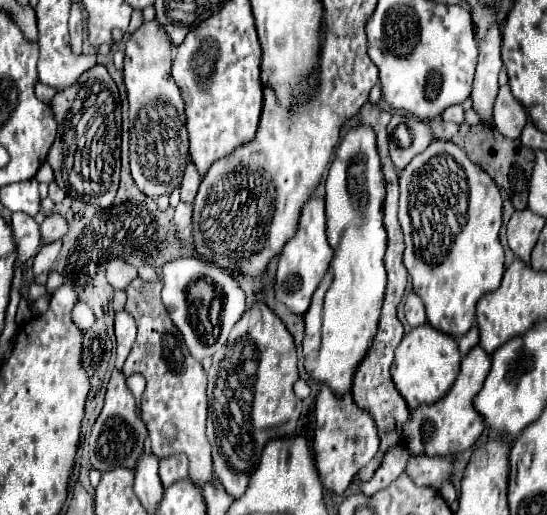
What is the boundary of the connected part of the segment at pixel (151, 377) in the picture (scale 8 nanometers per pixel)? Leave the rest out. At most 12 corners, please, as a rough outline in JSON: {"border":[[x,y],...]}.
{"border":[[132,280],[138,336],[124,374],[146,380],[142,420],[158,458],[212,478],[206,372],[160,300]]}

